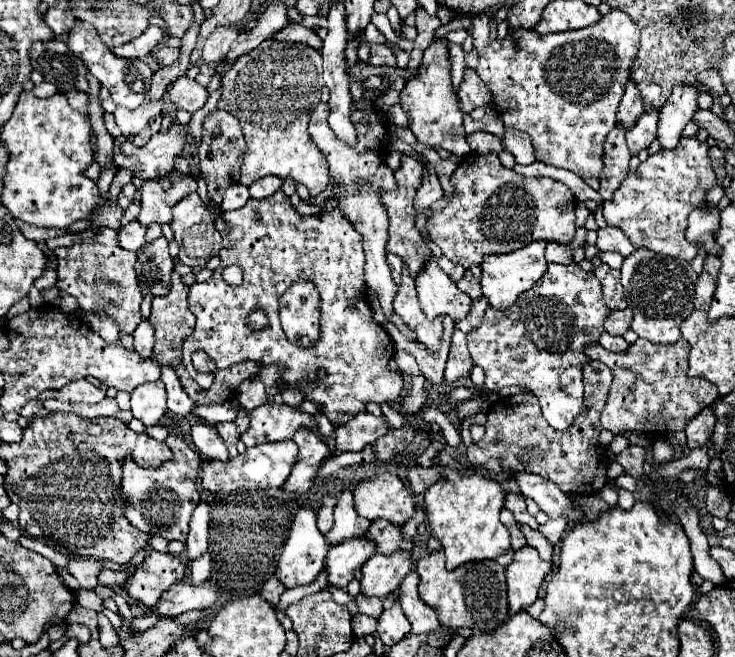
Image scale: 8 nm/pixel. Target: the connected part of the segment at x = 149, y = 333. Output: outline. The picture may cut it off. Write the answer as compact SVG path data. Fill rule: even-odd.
M143 321L137 329L135 329L135 333L133 333L133 337L135 337L135 351L143 357L143 359L147 359L149 355L151 355L151 351L153 351L153 327L149 325L149 321Z

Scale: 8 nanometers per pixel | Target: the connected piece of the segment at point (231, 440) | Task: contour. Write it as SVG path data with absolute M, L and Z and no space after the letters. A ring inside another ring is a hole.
M217 423L217 433L219 437L225 441L227 445L227 451L229 451L229 457L235 457L237 455L237 441L239 441L239 433L237 433L237 427L235 423Z

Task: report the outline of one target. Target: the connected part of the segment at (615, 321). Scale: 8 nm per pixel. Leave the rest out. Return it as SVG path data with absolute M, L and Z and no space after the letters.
M623 309L623 311L613 311L609 313L607 321L605 321L605 331L611 335L625 335L629 331L633 319L633 311L631 309Z

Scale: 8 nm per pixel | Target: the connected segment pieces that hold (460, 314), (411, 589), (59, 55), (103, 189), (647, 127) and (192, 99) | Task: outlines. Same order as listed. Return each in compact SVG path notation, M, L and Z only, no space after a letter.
M435 257L417 275L415 285L421 309L429 321L447 315L453 319L453 323L457 323L469 315L471 297L461 293L457 285L439 269Z
M413 569L411 573L407 573L407 577L401 581L399 585L399 593L397 599L401 603L401 609L405 613L405 617L409 619L413 633L429 633L439 629L439 621L435 615L435 609L431 609L429 605L425 605L419 595L417 595L417 585L419 585L419 573L417 569Z
M51 39L51 41L37 41L35 45L31 45L31 53L29 53L31 65L35 71L39 71L49 83L55 83L57 89L61 93L67 93L71 89L77 91L87 91L87 67L83 65L83 61L79 61L79 57L75 57L67 43L63 39Z
M101 168L101 174L99 180L96 182L96 185L99 189L101 197L106 197L110 188L110 185L113 181L117 171L115 169L103 169Z
M657 111L643 113L635 127L627 131L627 145L631 155L637 155L641 149L647 149L657 137Z
M179 77L167 91L169 95L169 101L179 107L179 109L185 109L189 113L195 113L199 111L207 99L209 99L209 91L207 87L199 85L195 79L189 79L189 77Z

